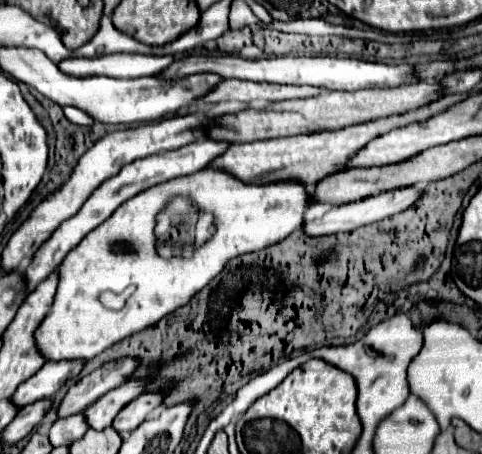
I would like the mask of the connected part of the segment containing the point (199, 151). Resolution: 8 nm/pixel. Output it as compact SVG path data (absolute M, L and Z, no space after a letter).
M193 141L191 145L183 145L175 151L163 151L159 155L149 155L149 157L143 157L143 159L137 159L129 165L125 165L121 169L121 173L117 173L115 177L109 177L107 181L103 181L103 185L99 185L95 189L95 193L91 193L91 197L81 205L79 213L75 213L75 217L69 217L67 221L63 221L63 225L59 225L59 229L55 229L55 235L51 235L35 253L33 261L29 263L29 267L25 269L25 277L27 277L27 283L29 283L29 291L33 291L37 287L39 281L43 281L51 271L55 271L61 261L65 259L65 255L75 249L79 245L79 241L89 233L93 231L97 225L101 225L123 201L127 201L129 197L133 197L135 193L151 187L151 185L157 185L161 181L167 181L167 179L175 179L175 177L181 177L181 175L191 175L195 171L201 171L211 159L215 159L217 155L221 155L229 145L227 143L219 143L219 141Z

